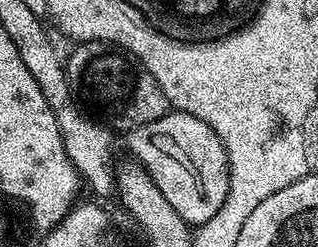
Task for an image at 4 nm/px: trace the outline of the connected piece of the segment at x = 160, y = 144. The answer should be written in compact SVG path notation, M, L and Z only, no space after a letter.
M170 110L155 122L132 129L128 136L129 148L133 151L130 152L132 159L144 166L147 174L151 174L155 186L163 190L163 198L167 198L167 202L171 202L171 206L179 210L179 218L183 218L190 226L200 226L219 214L219 206L223 206L229 193L229 159L223 142L207 122L186 112Z

